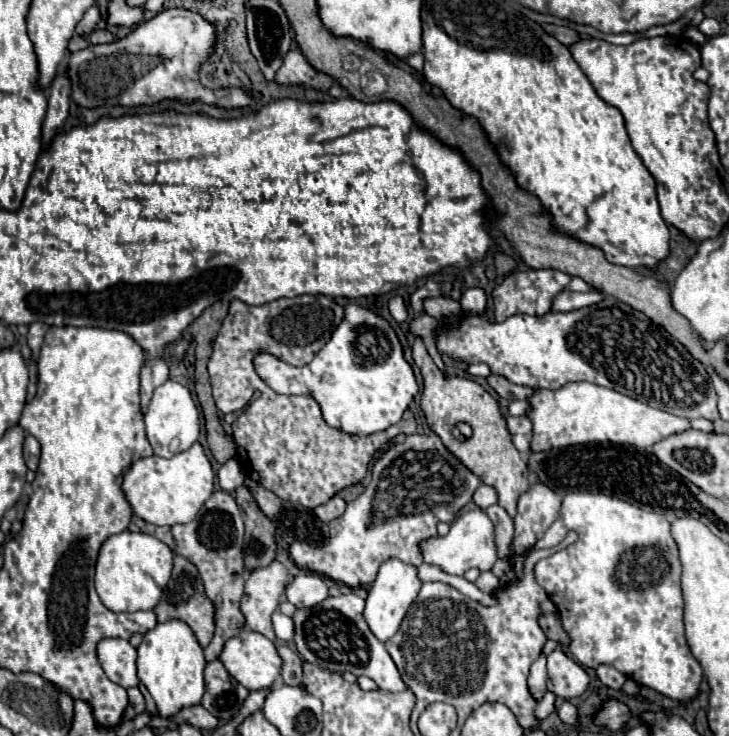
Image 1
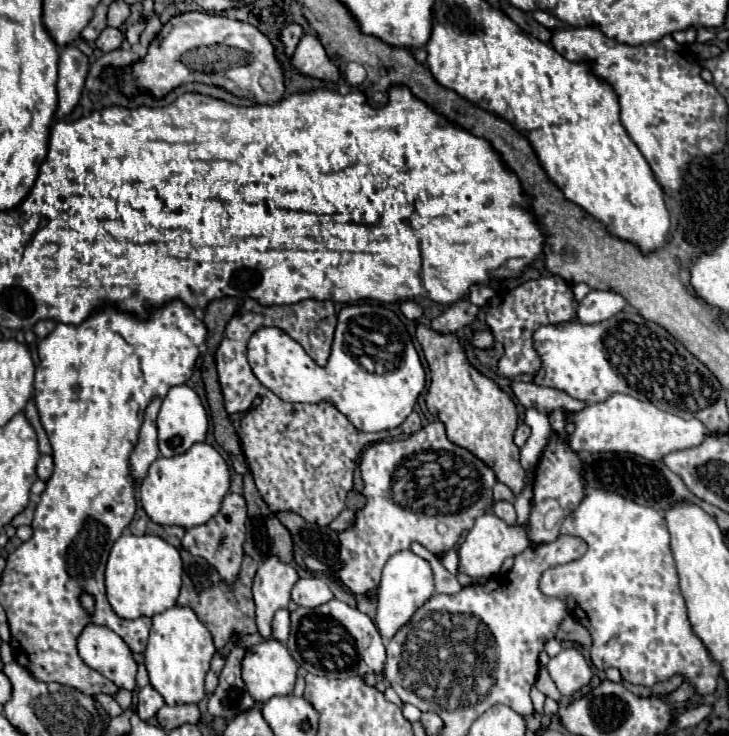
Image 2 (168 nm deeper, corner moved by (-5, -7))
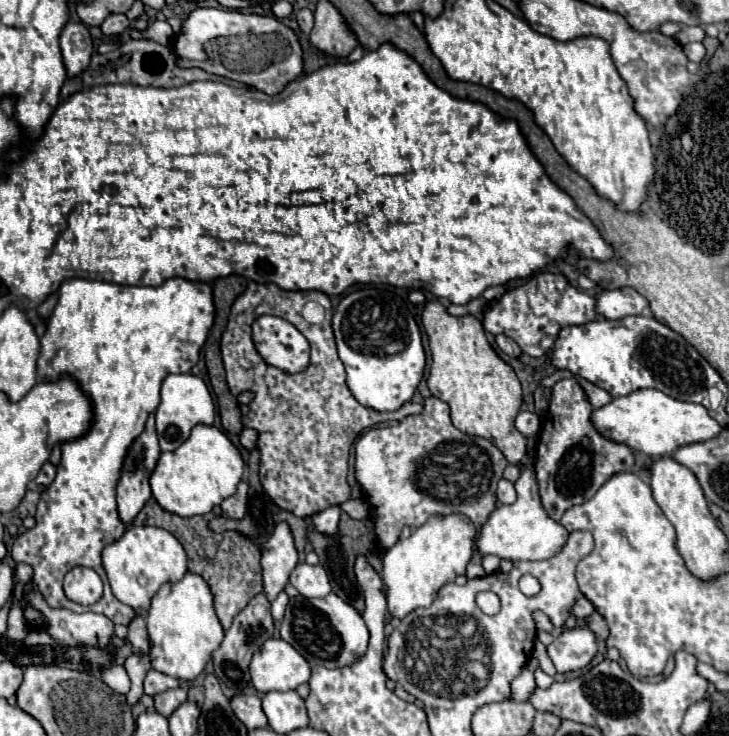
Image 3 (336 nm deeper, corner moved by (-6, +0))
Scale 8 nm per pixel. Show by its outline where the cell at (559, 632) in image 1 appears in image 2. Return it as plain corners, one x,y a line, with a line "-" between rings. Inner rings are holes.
566,616
564,620
562,620
562,624
560,624
560,628
558,628
558,632
556,632
556,638
560,640
560,642
578,642
582,648
590,648
592,646
592,640
588,638
590,634
588,634
588,630
584,628
584,626
580,626
580,624
576,624
576,620
574,618
570,618
570,616

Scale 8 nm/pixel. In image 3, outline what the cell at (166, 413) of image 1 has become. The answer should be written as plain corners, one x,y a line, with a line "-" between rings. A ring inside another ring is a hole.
193,373
185,375
167,375
161,385
161,403
155,411
157,435
161,451
175,451
191,433
197,423
211,425
215,419
215,405
205,381

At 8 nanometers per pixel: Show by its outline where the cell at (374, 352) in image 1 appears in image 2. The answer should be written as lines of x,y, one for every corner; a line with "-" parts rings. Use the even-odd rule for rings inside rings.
368,302
352,304
340,310
332,354
326,366
320,368
300,344
296,344
290,336
286,336
278,328
262,328
252,336
248,344
248,362
252,366
254,376
280,400
302,402
302,404
328,402
334,408
338,408
360,432
384,432
398,428
414,410
414,404
420,392
424,390
424,380
426,380
418,352
402,320
382,304
368,304

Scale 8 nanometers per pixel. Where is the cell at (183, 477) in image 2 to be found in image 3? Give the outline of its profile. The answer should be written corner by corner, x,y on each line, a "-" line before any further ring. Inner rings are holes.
195,425
191,437
171,453
161,453
151,475
151,489
157,503
175,515
205,515
237,491
245,461
233,441
213,425

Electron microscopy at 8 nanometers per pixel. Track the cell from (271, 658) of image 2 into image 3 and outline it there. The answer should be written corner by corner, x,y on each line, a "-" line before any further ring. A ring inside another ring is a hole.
267,639
251,661
251,681
259,693
291,691
309,677
307,659
283,639

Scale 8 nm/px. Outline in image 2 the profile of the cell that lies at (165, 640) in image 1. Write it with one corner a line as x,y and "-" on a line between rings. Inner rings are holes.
174,606
152,618
150,638
144,652
144,666
150,684
164,698
166,704
198,704
206,696
204,678
210,670
210,660
216,648
206,626
198,620
194,610

